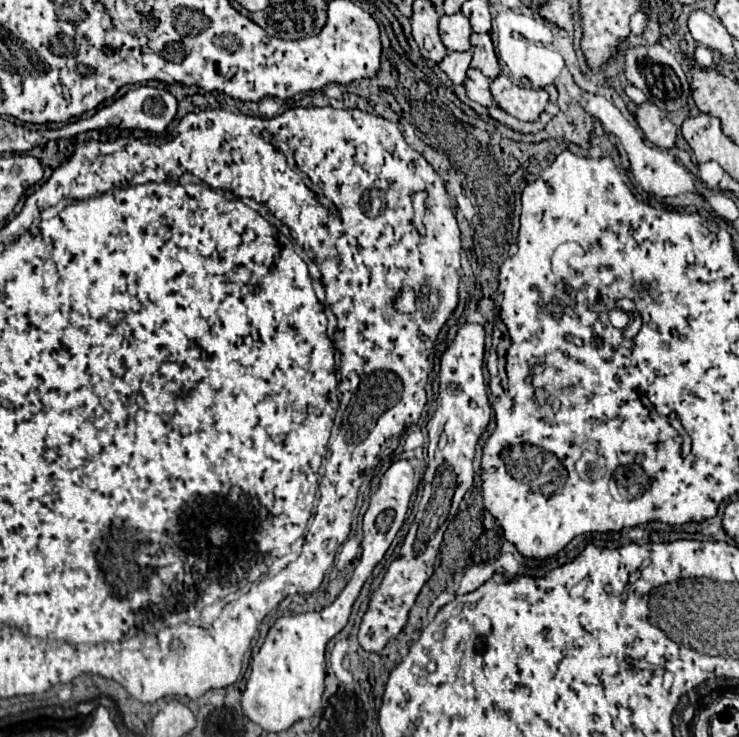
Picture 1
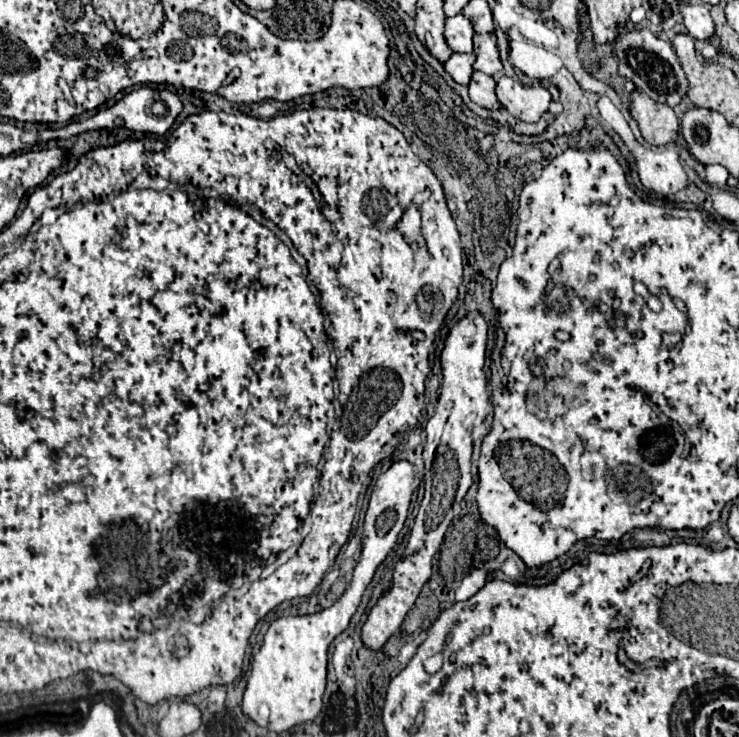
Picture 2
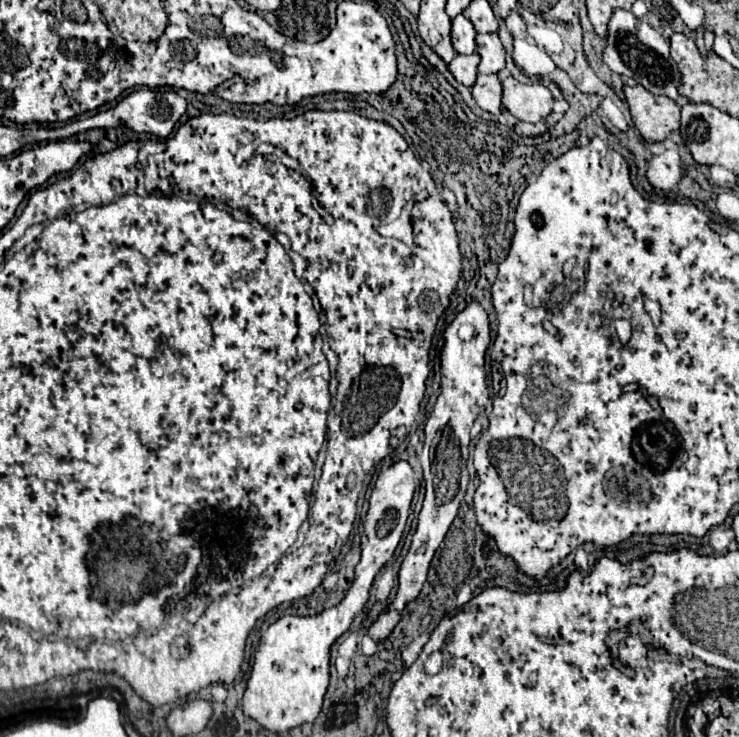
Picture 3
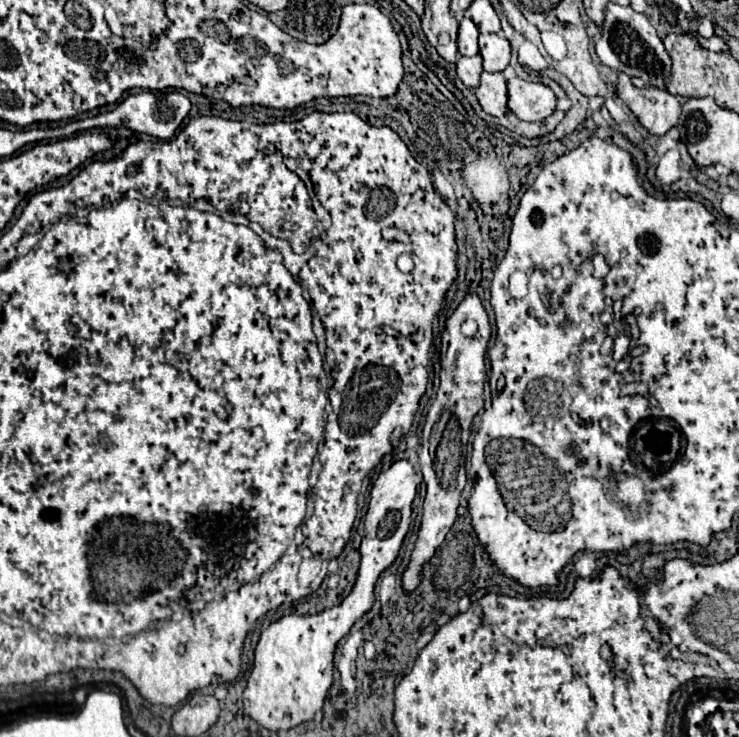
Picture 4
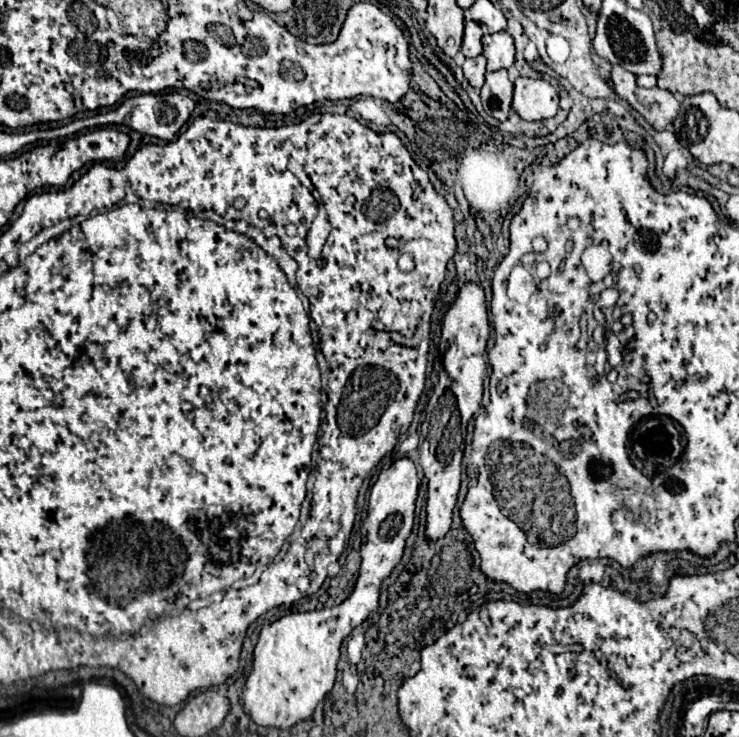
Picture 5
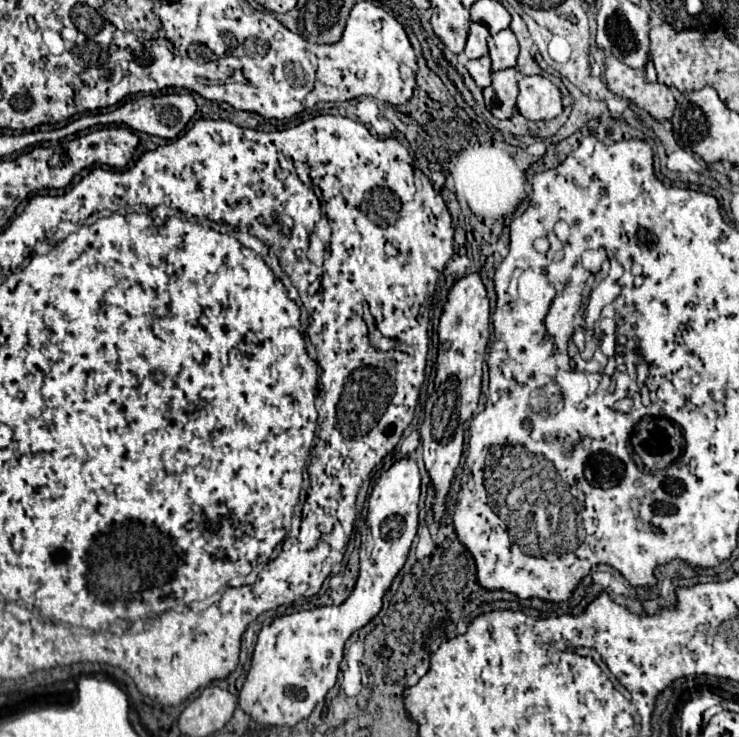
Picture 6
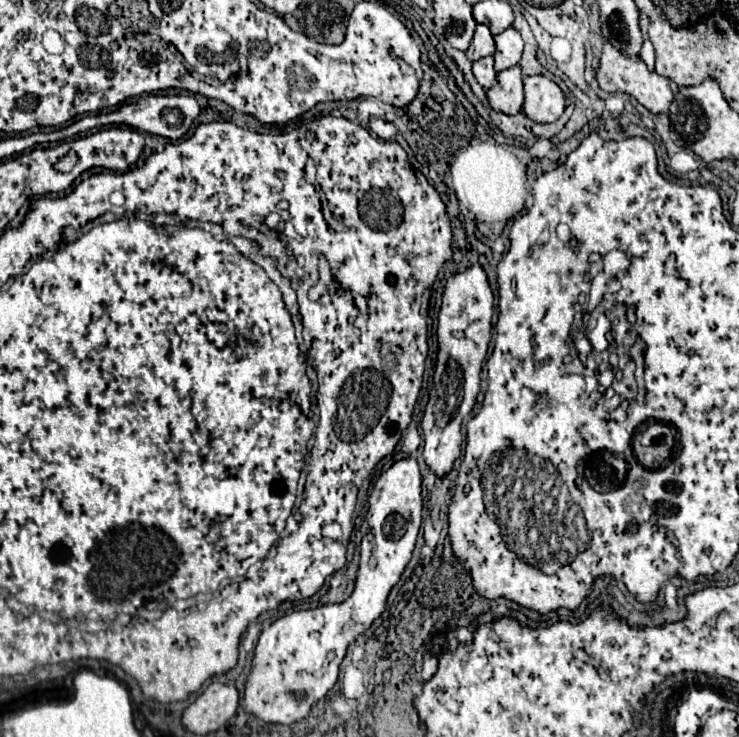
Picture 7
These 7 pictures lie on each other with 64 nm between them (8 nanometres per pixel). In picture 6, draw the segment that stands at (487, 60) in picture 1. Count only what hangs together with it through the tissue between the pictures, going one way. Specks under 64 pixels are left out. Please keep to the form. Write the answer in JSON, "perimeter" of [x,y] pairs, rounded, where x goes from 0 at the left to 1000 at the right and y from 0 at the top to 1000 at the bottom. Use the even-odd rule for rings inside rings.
{"perimeter":[[[690,38],[660,52],[660,76],[666,81],[666,95],[682,95],[698,90],[701,54]]]}

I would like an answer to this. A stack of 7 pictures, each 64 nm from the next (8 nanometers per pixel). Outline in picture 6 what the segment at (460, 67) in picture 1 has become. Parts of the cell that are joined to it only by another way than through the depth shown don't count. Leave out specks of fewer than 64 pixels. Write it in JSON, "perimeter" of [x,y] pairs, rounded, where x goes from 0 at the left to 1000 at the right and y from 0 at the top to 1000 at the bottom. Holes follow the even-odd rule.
{"perimeter":[[[652,76],[652,79],[644,79],[644,81],[633,81],[631,84],[631,95],[633,95],[633,100],[641,106],[641,111],[650,119],[658,119],[663,114],[663,79],[660,76]]]}

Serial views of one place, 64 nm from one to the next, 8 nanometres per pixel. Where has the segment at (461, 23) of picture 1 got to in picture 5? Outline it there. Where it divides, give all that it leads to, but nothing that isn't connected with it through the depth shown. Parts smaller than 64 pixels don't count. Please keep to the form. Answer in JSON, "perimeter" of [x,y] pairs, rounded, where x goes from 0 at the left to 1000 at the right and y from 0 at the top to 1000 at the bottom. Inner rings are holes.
{"perimeter":[[[639,27],[628,33],[628,54],[622,68],[631,79],[644,79],[652,73],[652,38]]]}

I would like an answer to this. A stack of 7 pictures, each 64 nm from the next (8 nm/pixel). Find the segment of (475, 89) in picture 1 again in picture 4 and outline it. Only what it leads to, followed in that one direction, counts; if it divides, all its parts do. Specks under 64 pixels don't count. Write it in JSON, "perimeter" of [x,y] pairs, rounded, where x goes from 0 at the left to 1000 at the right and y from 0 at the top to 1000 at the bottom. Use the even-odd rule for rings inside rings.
{"perimeter":[[[652,98],[650,117],[644,119],[644,133],[658,155],[666,157],[682,157],[685,155],[685,138],[687,138],[687,122],[685,109],[679,98]]]}

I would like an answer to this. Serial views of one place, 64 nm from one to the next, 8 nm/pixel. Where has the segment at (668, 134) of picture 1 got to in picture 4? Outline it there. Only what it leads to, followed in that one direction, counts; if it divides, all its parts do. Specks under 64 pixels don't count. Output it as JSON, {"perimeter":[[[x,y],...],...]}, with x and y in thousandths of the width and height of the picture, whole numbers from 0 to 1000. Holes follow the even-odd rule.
{"perimeter":[[[836,100],[836,130],[858,152],[869,174],[885,185],[901,182],[917,168],[920,138],[901,122],[861,119],[847,100]]]}

